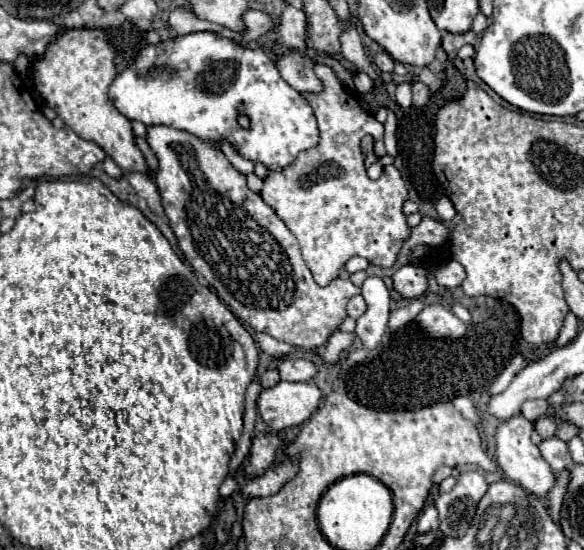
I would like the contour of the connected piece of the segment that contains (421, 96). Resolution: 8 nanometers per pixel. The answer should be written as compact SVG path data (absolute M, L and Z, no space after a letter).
M420 82L414 84L412 92L414 92L412 100L414 100L414 106L416 106L416 108L422 108L422 106L428 102L428 98L430 98L430 90L428 90L424 84L420 84Z

